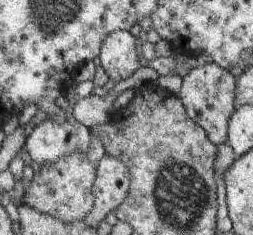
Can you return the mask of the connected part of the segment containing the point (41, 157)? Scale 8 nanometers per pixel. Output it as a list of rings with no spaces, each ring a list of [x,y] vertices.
[[[46,118],[32,128],[25,138],[25,147],[31,160],[42,166],[53,163],[72,151],[86,153],[89,130],[80,123],[55,123]]]

